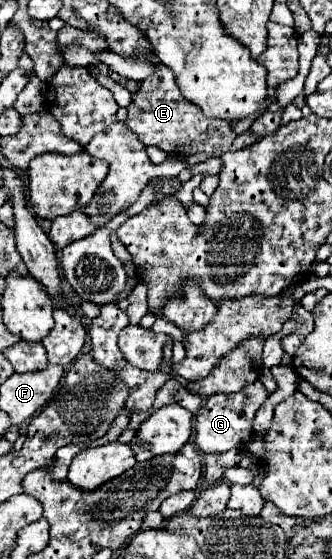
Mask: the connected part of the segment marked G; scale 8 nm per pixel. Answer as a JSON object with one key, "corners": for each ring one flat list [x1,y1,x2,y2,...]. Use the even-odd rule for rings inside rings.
{"corners":[[259,379,253,385,249,385,245,391,233,395,223,395,223,393,211,395,195,415,195,447,203,455,221,455,229,449,245,449,245,445,251,441,253,435,255,411,267,401,267,397,269,391,263,387]]}

